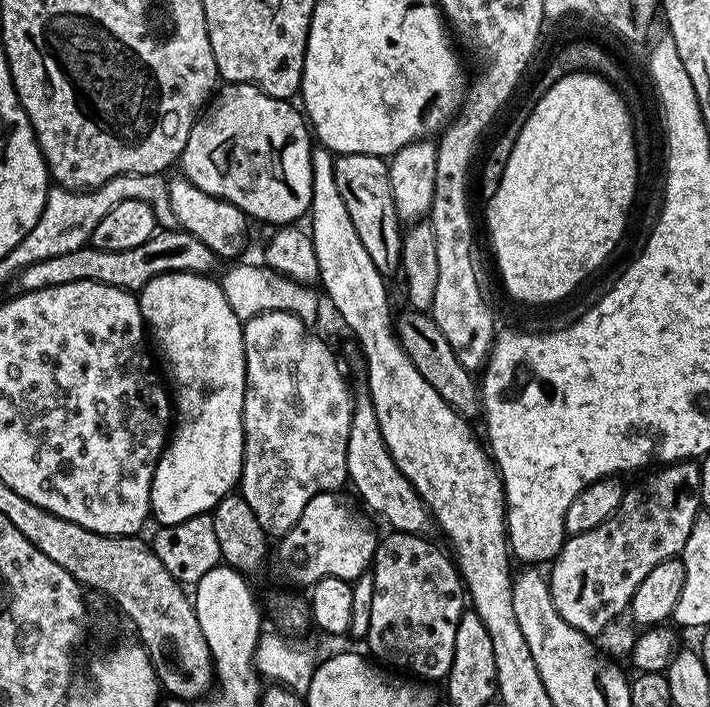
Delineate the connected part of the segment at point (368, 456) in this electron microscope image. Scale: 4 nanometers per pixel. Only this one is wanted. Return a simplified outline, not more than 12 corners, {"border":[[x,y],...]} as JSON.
{"border":[[352,401],[346,470],[373,517],[428,534],[432,513],[398,470],[374,402]]}

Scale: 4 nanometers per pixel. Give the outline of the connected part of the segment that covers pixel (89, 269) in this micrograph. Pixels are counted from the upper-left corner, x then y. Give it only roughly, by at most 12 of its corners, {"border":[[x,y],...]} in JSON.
{"border":[[158,230],[134,250],[85,246],[17,274],[20,292],[98,282],[127,292],[167,272],[215,273],[194,234]]}

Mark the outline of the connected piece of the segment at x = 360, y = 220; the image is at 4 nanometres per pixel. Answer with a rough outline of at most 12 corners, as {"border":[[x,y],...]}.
{"border":[[337,155],[354,230],[385,278],[401,271],[402,221],[388,165]]}

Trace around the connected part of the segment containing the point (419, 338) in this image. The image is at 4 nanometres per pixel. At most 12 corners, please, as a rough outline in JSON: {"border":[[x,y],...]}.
{"border":[[427,311],[394,327],[414,370],[469,422],[482,412],[477,377]]}

